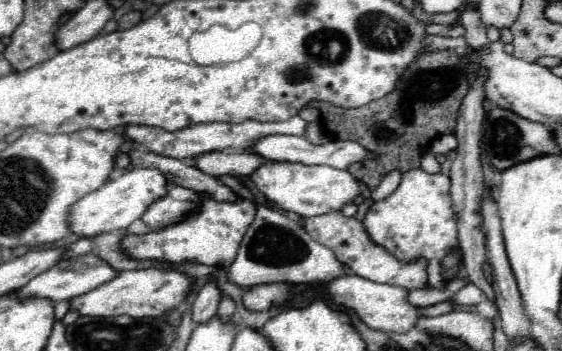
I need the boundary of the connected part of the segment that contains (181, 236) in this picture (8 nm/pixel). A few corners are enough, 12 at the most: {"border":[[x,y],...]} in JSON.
{"border":[[202,194],[186,220],[128,234],[134,258],[228,268],[252,224],[244,198]]}

